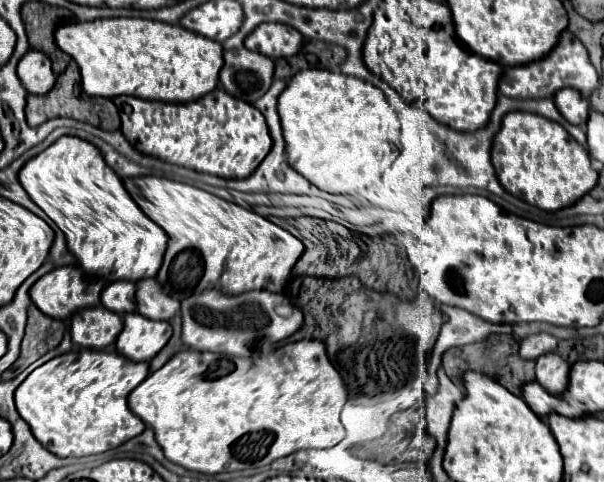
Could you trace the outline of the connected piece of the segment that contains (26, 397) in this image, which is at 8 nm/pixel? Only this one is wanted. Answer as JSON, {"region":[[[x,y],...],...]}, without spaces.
{"region":[[[76,348],[68,354],[56,356],[48,360],[46,364],[38,366],[28,374],[28,378],[18,386],[16,390],[16,408],[20,416],[28,422],[32,428],[32,434],[36,440],[48,448],[56,456],[92,456],[102,454],[106,450],[118,448],[122,442],[138,436],[144,432],[144,422],[134,416],[128,408],[128,394],[146,380],[150,374],[150,366],[146,362],[132,362],[126,356],[120,356],[110,350],[84,350]]]}

